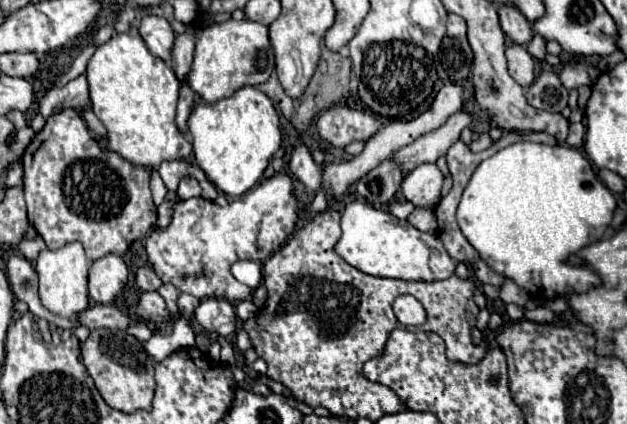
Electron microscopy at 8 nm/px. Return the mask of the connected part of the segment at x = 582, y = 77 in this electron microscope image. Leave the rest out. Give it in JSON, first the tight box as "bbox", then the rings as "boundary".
{"bbox":[559,63,599,89],"boundary":[[[569,63],[561,69],[559,77],[567,89],[577,89],[581,85],[593,85],[597,81],[599,67],[587,63]]]}

